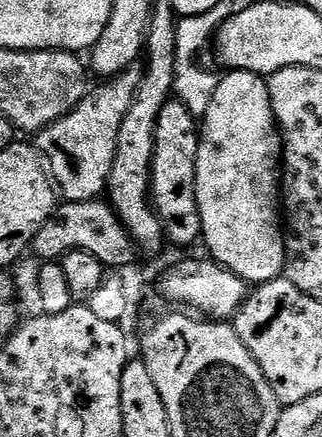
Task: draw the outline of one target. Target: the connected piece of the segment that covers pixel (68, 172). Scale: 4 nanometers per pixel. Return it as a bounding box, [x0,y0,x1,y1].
[36,61,144,201]

